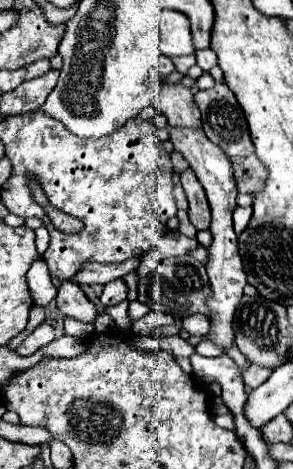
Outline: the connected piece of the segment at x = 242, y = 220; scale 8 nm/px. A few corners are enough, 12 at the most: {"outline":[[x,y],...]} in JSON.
{"outline":[[252,208],[234,210],[234,230],[238,236],[248,226]]}

